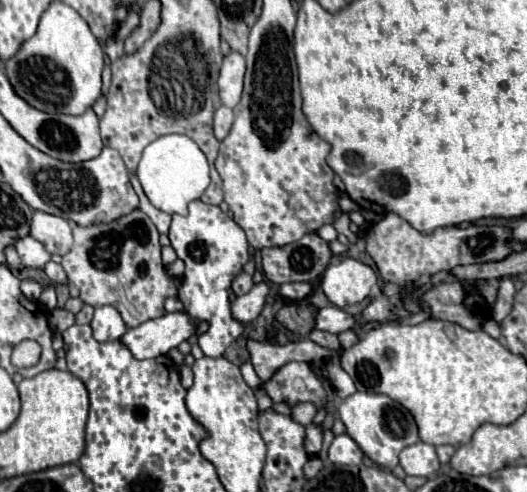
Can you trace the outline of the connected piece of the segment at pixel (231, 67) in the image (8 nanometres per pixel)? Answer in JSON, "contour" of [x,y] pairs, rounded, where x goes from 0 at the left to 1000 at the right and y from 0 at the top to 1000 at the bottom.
{"contour":[[[450,104],[427,112],[416,148],[416,193],[423,213],[446,217],[450,205],[457,205],[461,152],[465,152],[465,116]]]}

